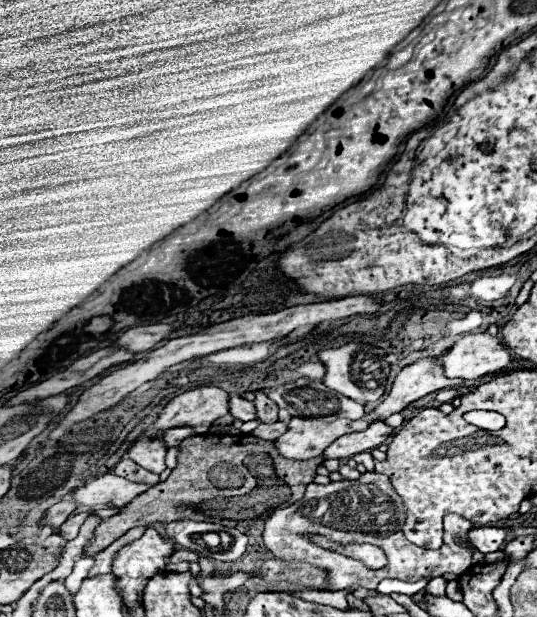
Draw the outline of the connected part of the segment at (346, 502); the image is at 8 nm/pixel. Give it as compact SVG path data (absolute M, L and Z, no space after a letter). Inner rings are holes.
M368 471L362 473L360 479L354 481L336 481L336 483L328 483L328 485L318 485L318 483L310 483L306 487L306 493L300 501L288 505L288 507L278 507L274 509L274 513L266 519L264 523L264 543L266 547L274 553L274 557L278 557L280 561L286 563L310 563L316 567L322 567L324 573L324 583L330 591L338 591L338 589L348 589L351 586L366 588L367 590L376 590L380 581L385 578L406 579L406 581L420 581L426 577L438 577L444 573L454 573L460 575L464 573L470 565L472 565L472 551L458 547L456 543L452 545L442 545L440 549L424 549L424 547L416 547L412 545L406 537L404 531L400 529L400 517L404 517L404 503L402 497L396 493L396 489L392 489L392 481L386 475L378 475L376 471ZM308 535L322 535L330 541L334 541L336 545L350 545L350 543L372 543L376 547L380 547L386 553L388 565L382 569L368 569L360 559L342 555L338 551L332 549L320 549L314 547L308 539Z

